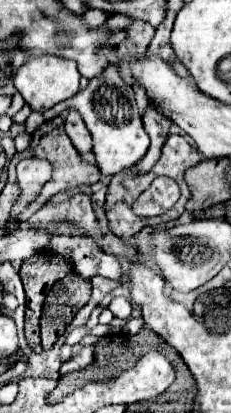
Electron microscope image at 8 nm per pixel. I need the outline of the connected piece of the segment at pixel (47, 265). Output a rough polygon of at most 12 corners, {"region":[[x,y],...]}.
{"region":[[40,253],[26,259],[26,339],[42,351],[38,319],[50,287],[70,271],[70,259]]}

